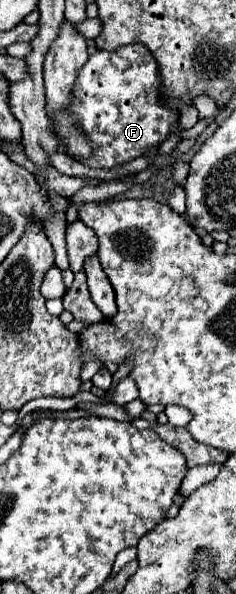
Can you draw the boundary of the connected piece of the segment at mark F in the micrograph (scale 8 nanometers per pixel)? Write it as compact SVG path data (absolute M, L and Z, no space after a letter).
M133 43L115 51L97 51L79 71L75 85L75 99L69 111L81 119L93 145L93 155L81 161L83 165L111 169L141 157L149 147L163 143L179 123L177 111L161 107L161 77L145 45Z

